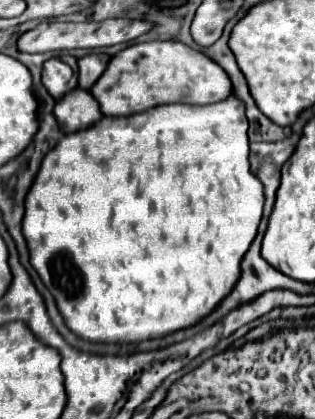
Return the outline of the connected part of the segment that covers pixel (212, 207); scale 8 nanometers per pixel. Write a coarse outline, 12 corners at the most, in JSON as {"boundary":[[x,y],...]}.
{"boundary":[[242,102],[42,160],[30,264],[82,340],[198,324],[264,208]]}

